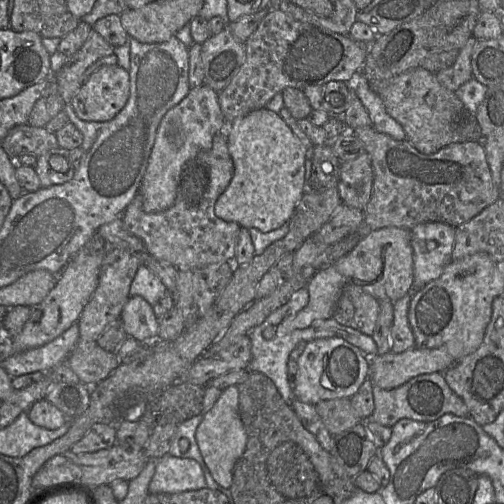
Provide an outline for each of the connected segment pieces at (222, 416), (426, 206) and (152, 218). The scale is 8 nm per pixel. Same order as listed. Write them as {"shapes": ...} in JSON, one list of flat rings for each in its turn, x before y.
{"shapes":[[[237,385,224,389,207,411,203,410,203,419,196,430,196,441,200,453,214,480,221,487,229,489,233,481,233,469,245,451,247,435,239,413,239,390]],[[373,126,358,127,353,134,363,143,374,170,372,194,364,210,364,225,367,229,397,227,411,230,416,225,427,222,442,222,458,227,500,198,500,188,492,180,485,148,479,141,456,142,433,154,423,154,408,139,395,140,376,131]],[[225,126,223,131,215,134,211,149,199,152,183,166,173,206,162,212,146,213,137,194,122,215,124,228,142,240,148,254,179,271,234,263,241,226,223,221,215,215,215,203,233,175,234,164]]]}

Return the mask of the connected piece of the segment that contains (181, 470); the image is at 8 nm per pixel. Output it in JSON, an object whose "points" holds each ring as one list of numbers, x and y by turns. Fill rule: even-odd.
{"points":[[167,454,156,460,155,473,148,490,150,494,161,494,204,488,204,472,196,460]]}

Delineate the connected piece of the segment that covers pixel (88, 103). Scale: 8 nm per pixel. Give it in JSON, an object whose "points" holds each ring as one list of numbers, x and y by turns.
{"points":[[117,64,105,65,83,82,70,105,81,120,109,121,125,106,129,94,129,72]]}

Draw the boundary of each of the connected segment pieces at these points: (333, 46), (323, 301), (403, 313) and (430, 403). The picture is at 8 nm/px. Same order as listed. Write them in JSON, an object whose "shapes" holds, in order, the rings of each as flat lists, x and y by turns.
{"shapes":[[[273,7,247,39,245,61,238,73,229,85,218,93,220,108,227,124,254,110,266,108,268,102,287,87,303,91,308,86,323,86,330,81,347,83,356,71,362,70,369,45,355,41,350,36,343,36,328,29,298,21,277,7]],[[333,264,319,269,307,282,309,302,294,318,289,331,310,326,316,320,333,317,346,279]],[[407,294,393,304,394,318,391,328,391,352,401,353,416,347,415,336,408,319,412,295]],[[443,373,422,374,410,379,400,387,385,390,373,385,374,411,369,420,392,428,403,418,420,422,434,421,444,414,469,417,469,411,463,400,448,386]]]}

